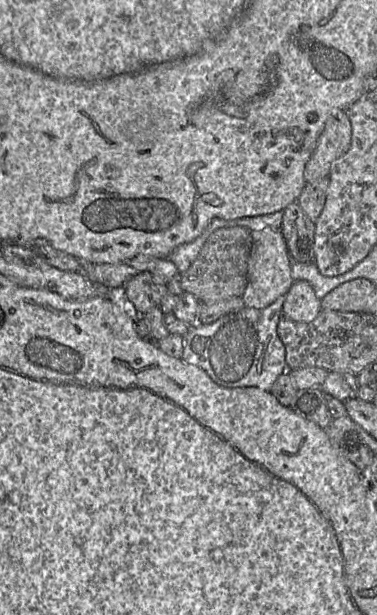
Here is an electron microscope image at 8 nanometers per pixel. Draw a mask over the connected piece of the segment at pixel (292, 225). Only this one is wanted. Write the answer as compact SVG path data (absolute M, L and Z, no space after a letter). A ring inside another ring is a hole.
M297 202L289 204L283 211L282 226L280 232L282 233L287 249L291 258L291 262L306 263L313 262L313 245L315 222L312 221L301 209Z

